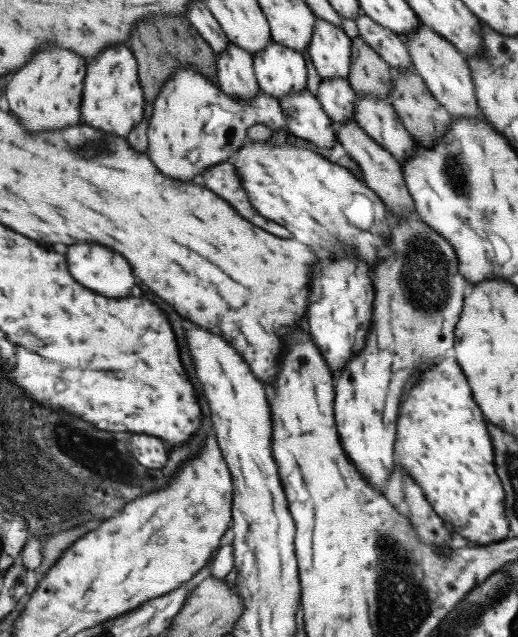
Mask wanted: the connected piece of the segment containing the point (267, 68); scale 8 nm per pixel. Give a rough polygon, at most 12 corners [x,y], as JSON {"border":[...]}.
{"border":[[274,40],[254,56],[262,92],[307,89],[304,54]]}

